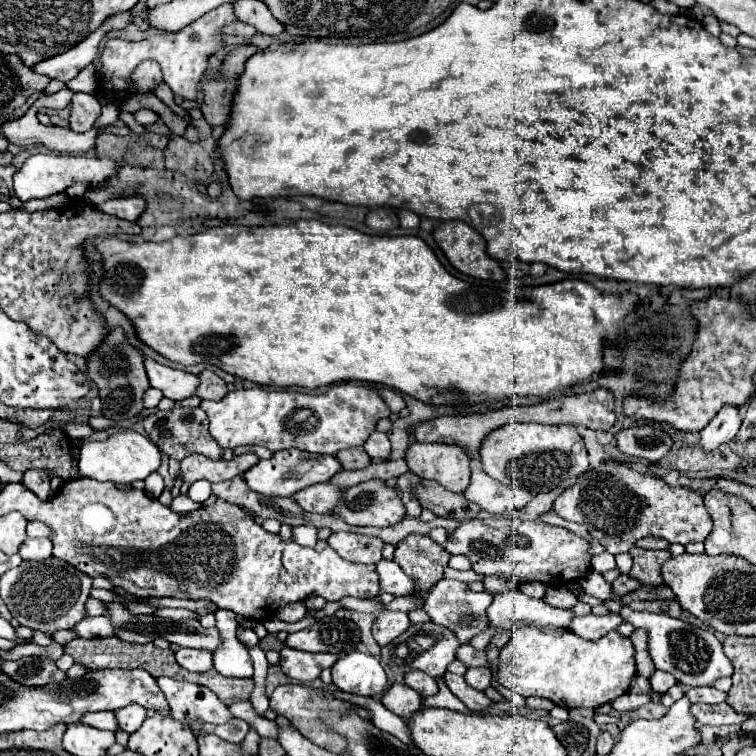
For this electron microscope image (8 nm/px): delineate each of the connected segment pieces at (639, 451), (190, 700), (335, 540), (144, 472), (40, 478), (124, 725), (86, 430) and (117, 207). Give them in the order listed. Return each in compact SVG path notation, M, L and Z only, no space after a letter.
M634 426L620 430L616 436L616 448L622 454L658 462L664 458L672 446L672 440L666 432L652 426Z
M158 678L158 686L170 704L170 716L182 724L190 726L194 720L226 724L232 718L228 706L206 686L174 678Z
M336 532L328 538L328 546L348 562L364 562L376 564L382 558L384 542L374 536Z
M118 432L102 442L84 442L80 448L78 472L84 478L110 480L114 484L132 484L134 480L144 480L148 474L156 472L160 466L160 450L138 432Z
M28 470L28 472L24 472L22 484L42 500L48 500L54 494L54 490L50 488L50 478L48 478L48 474L44 470Z
M138 704L124 706L124 708L116 710L114 714L116 714L116 720L118 720L118 728L128 732L128 734L136 732L142 726L144 718L146 718L146 710L142 706L138 706Z
M69 422L63 428L63 432L68 434L70 438L82 439L89 437L94 430L88 423Z
M118 198L118 200L106 200L98 206L98 210L102 210L104 214L110 216L118 216L130 222L136 222L138 216L144 210L144 200L142 198Z

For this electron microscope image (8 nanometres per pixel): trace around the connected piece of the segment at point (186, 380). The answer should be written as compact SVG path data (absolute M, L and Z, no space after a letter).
M150 358L144 360L144 366L146 366L148 378L150 378L150 386L158 388L166 398L170 398L174 402L180 402L184 398L194 396L198 384L200 384L198 376L182 372L182 370L168 368L168 366L158 364Z

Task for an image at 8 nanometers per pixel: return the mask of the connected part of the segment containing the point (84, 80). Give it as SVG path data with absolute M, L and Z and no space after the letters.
M90 64L86 70L82 70L74 80L70 80L70 84L66 84L66 88L68 90L72 90L72 92L90 92L90 94L94 94L96 92L96 80L94 80L94 66Z

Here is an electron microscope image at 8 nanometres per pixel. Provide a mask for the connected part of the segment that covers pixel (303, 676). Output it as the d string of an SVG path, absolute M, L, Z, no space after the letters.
M288 646L280 650L282 672L298 682L312 682L320 676L324 668L330 668L338 656L334 654L306 654L302 650L290 650Z

